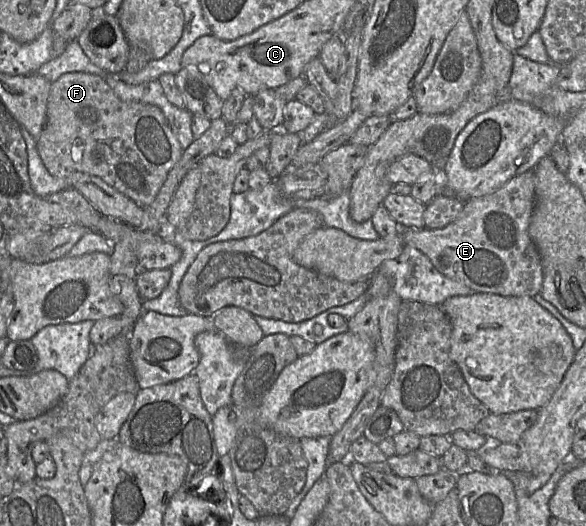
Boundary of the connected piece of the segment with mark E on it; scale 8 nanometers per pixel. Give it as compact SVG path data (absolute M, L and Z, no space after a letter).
M531 169L493 193L468 200L460 215L441 229L401 228L405 245L417 248L441 274L474 292L533 298L543 284L542 260L528 231L535 186L535 170Z

